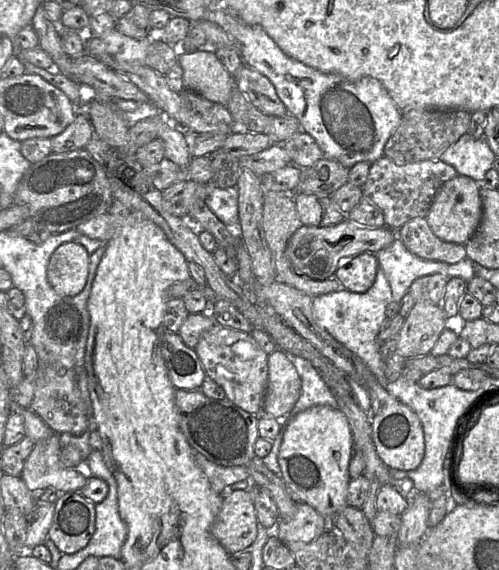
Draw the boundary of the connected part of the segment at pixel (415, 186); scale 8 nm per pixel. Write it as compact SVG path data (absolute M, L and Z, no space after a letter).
M385 155L371 164L363 195L382 211L385 226L398 231L408 221L426 218L430 206L442 185L458 175L455 168L440 159L398 165Z

